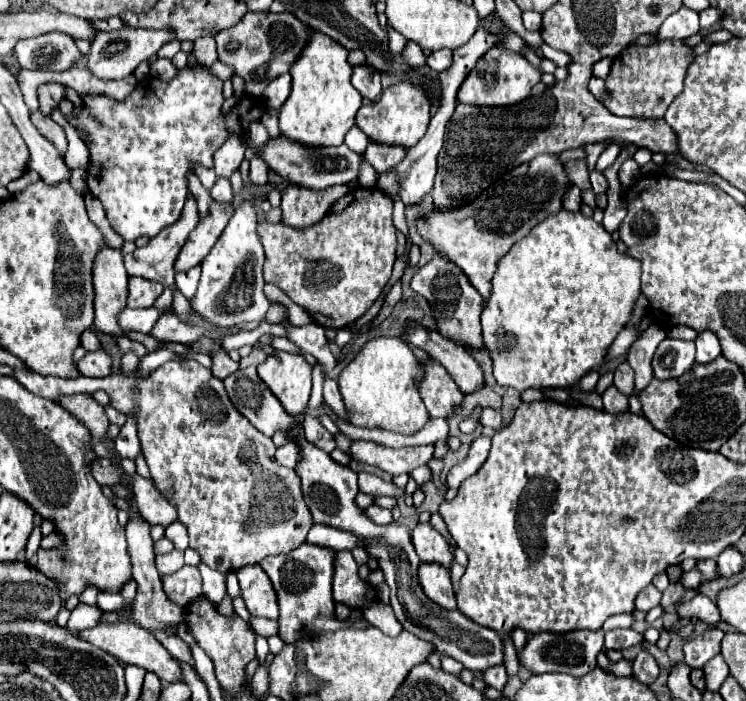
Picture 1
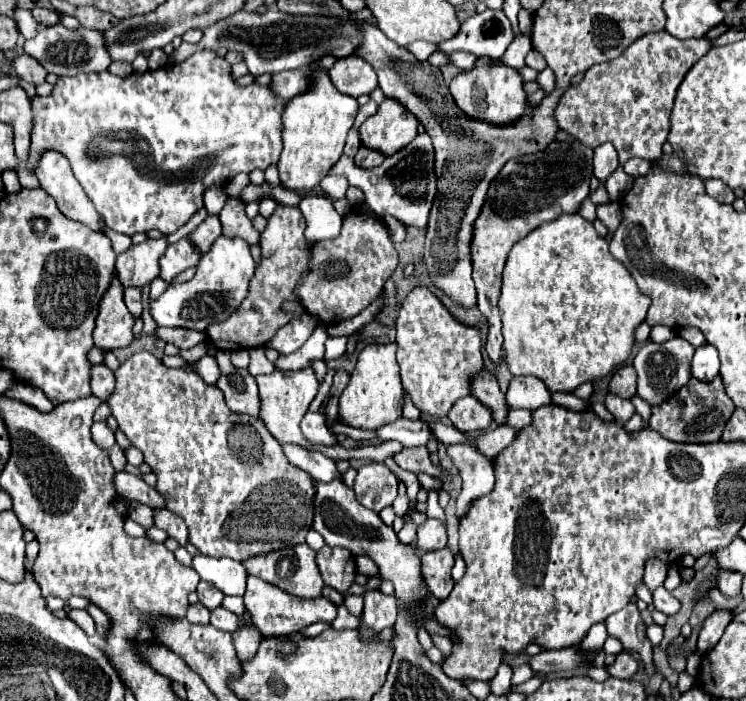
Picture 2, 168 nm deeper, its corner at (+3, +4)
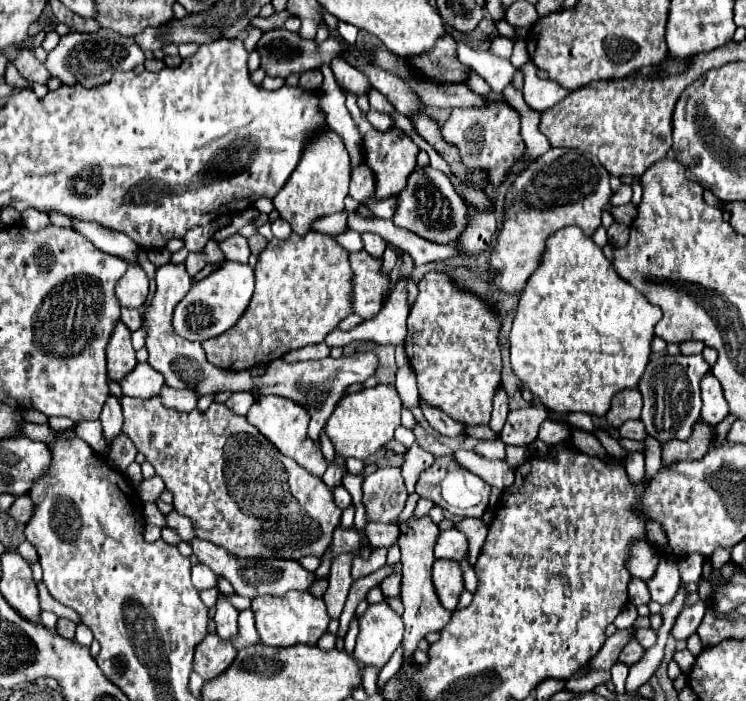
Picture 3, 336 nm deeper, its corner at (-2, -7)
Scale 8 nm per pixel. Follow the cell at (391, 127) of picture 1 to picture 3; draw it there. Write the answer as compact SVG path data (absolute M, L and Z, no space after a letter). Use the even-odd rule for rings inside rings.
M369 129L363 135L363 153L365 153L365 163L371 167L375 175L375 199L387 199L393 195L399 195L399 191L405 189L409 175L415 169L415 157L419 153L419 147L401 131L401 129L391 129L391 131L377 131Z

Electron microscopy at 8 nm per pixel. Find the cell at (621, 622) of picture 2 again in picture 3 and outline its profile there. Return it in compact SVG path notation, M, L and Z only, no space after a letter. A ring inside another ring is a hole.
M633 639L633 643L629 643L629 647L625 647L625 651L621 651L617 661L633 665L633 663L637 663L643 657L643 653L645 653L645 649L637 643L637 639Z

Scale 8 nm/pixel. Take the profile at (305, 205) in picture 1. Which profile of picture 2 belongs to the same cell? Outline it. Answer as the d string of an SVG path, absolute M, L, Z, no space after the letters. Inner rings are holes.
M278 206L274 214L268 218L268 226L262 232L260 248L262 248L262 264L258 266L254 278L252 278L252 292L244 300L240 312L236 316L230 316L224 324L214 324L206 330L210 336L210 342L216 348L256 348L266 346L266 342L274 336L274 332L284 326L288 320L292 320L292 314L282 312L284 300L298 300L292 290L298 284L304 270L308 270L308 256L310 256L310 244L304 240L304 228L306 220L298 206Z

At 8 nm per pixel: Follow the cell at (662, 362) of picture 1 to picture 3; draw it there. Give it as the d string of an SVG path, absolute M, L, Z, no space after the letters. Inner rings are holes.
M655 353L645 369L645 375L639 383L643 395L643 413L641 421L645 423L647 433L659 443L673 439L685 441L691 437L693 427L699 419L701 409L701 379L711 371L703 355L667 355Z

